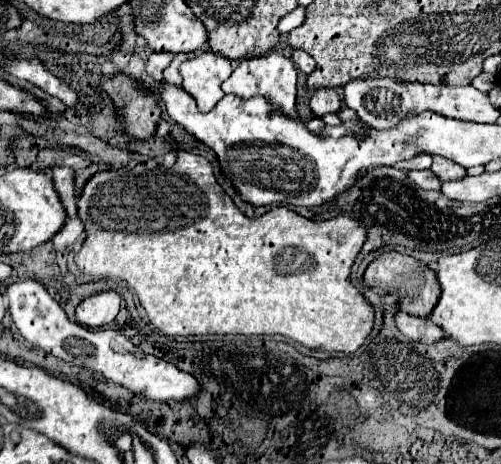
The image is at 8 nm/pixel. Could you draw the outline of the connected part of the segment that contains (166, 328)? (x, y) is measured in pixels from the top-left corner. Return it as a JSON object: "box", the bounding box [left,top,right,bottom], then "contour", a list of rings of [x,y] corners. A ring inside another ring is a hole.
{"box":[75,151,375,353],"contour":[[[181,151],[175,165],[171,169],[165,169],[163,165],[135,165],[135,167],[123,167],[119,171],[103,171],[93,175],[83,195],[79,197],[79,217],[87,225],[87,239],[81,247],[81,251],[75,255],[75,263],[79,271],[93,277],[119,277],[127,283],[129,289],[133,289],[143,305],[143,309],[149,315],[149,321],[169,335],[209,335],[209,333],[221,333],[221,335],[285,335],[297,343],[301,343],[307,349],[325,349],[325,351],[337,351],[337,353],[355,353],[367,335],[373,329],[375,323],[375,309],[373,305],[359,293],[359,289],[353,289],[351,285],[351,267],[355,257],[359,255],[367,229],[345,215],[339,215],[329,221],[313,221],[305,219],[287,207],[275,207],[269,213],[261,215],[259,219],[245,217],[235,203],[225,195],[225,191],[217,185],[211,165],[205,157],[193,155],[187,151]]]}

